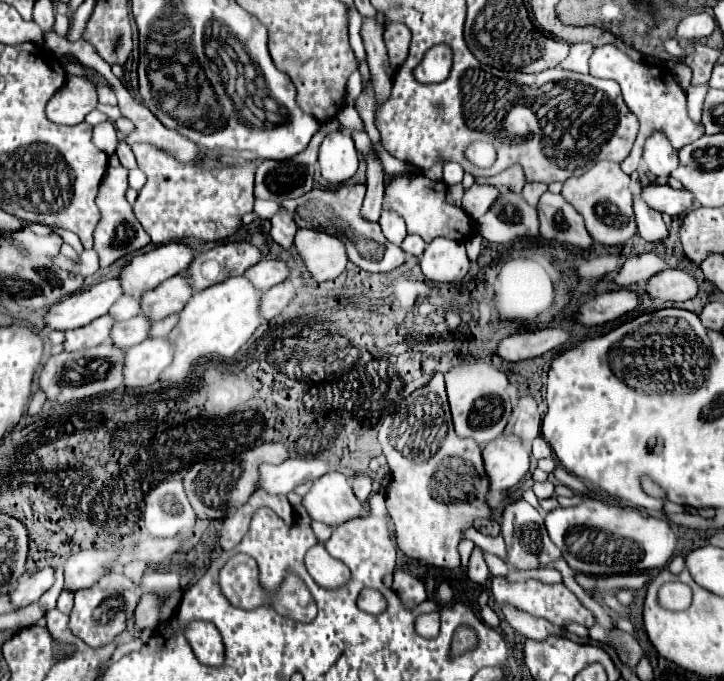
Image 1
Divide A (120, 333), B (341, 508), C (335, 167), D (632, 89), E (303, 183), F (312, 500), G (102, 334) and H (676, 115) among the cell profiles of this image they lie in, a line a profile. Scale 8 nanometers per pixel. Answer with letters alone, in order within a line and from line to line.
A
B F
C
D H
E
G

